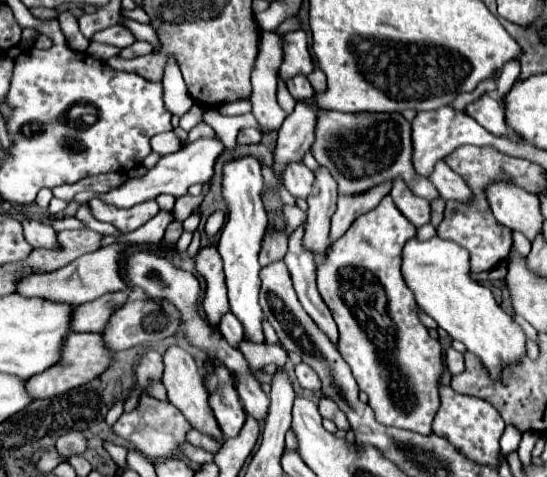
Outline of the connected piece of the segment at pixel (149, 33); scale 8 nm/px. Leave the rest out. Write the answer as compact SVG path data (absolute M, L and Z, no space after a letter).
M121 19L119 23L125 25L136 37L136 39L142 39L142 41L150 41L154 48L154 51L160 50L160 42L156 41L156 32L151 25L142 24L131 19Z

